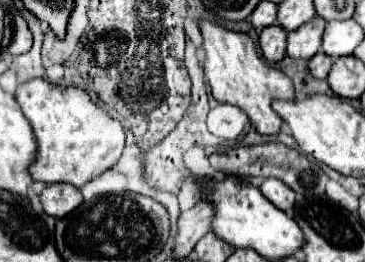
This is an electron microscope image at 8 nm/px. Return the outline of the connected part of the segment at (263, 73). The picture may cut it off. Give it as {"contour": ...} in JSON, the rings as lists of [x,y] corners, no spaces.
{"contour":[[[208,20],[200,22],[200,30],[202,30],[202,38],[204,38],[202,46],[206,50],[204,72],[210,82],[212,96],[218,102],[228,102],[228,104],[242,108],[260,134],[264,134],[264,136],[278,134],[282,130],[284,120],[272,110],[272,102],[296,98],[292,80],[284,72],[280,72],[276,68],[268,68],[266,62],[262,58],[258,58],[256,46],[250,36],[246,36],[242,32],[226,30]]]}

